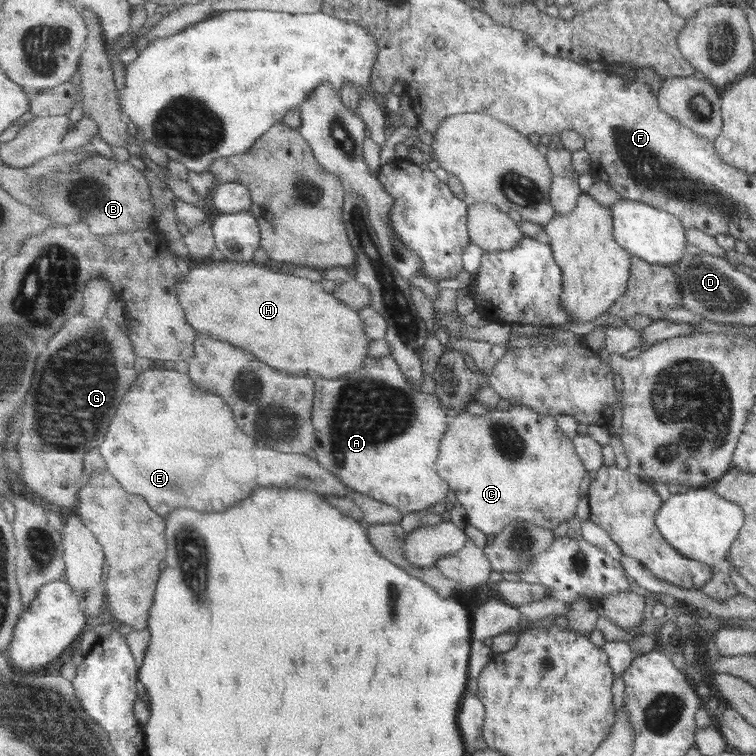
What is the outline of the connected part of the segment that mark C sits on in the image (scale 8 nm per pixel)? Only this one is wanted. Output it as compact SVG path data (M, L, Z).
M512 405L509 410L491 410L477 415L464 411L451 419L444 434L437 460L438 473L447 480L457 501L466 511L467 522L484 535L497 536L513 520L525 520L543 528L557 528L559 524L576 518L580 505L579 486L587 470L577 454L573 439L568 438L554 416L535 412L533 408Z

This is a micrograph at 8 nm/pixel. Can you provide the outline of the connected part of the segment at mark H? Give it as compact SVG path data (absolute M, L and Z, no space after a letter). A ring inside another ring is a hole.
M233 261L198 262L191 272L177 284L177 295L187 313L189 324L199 333L213 335L219 340L229 340L241 348L249 348L255 356L269 366L289 372L323 378L341 378L349 372L365 368L365 358L370 356L369 344L373 340L365 331L365 321L357 309L325 292L323 284L295 274L279 274L269 266L253 262Z

